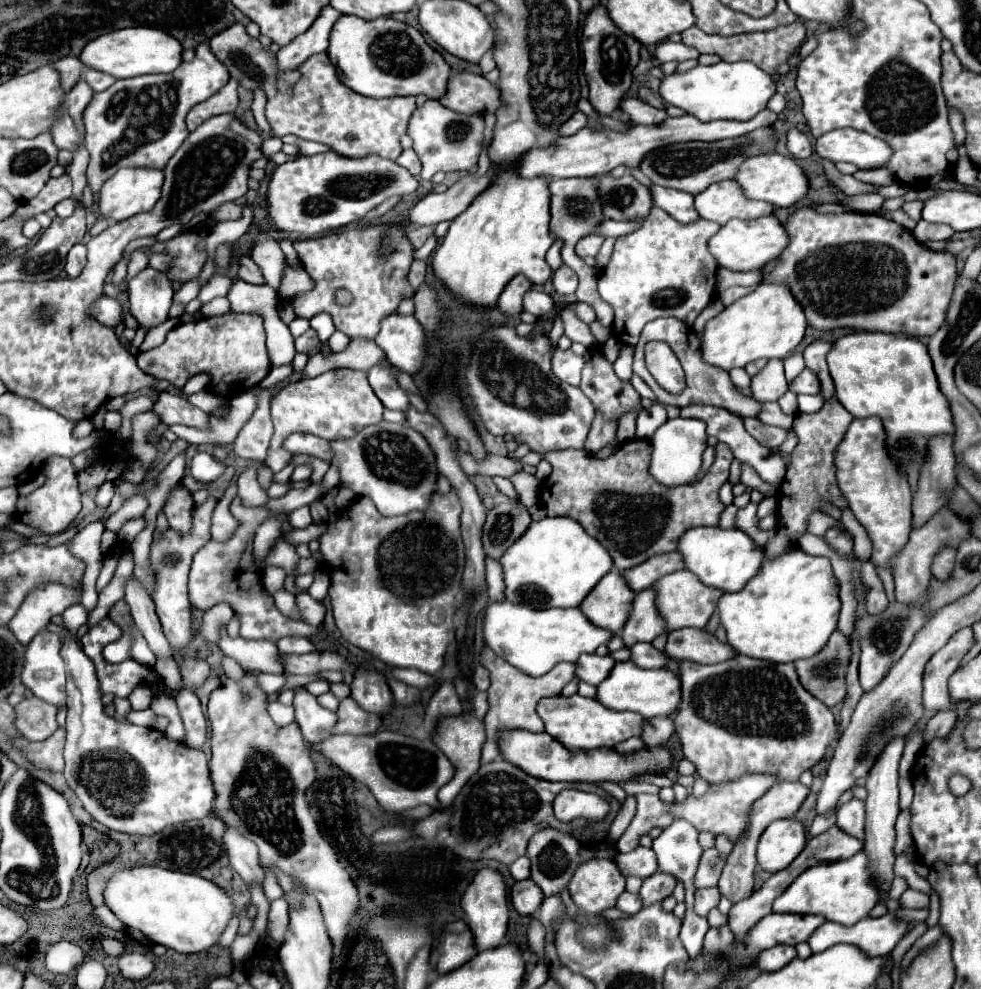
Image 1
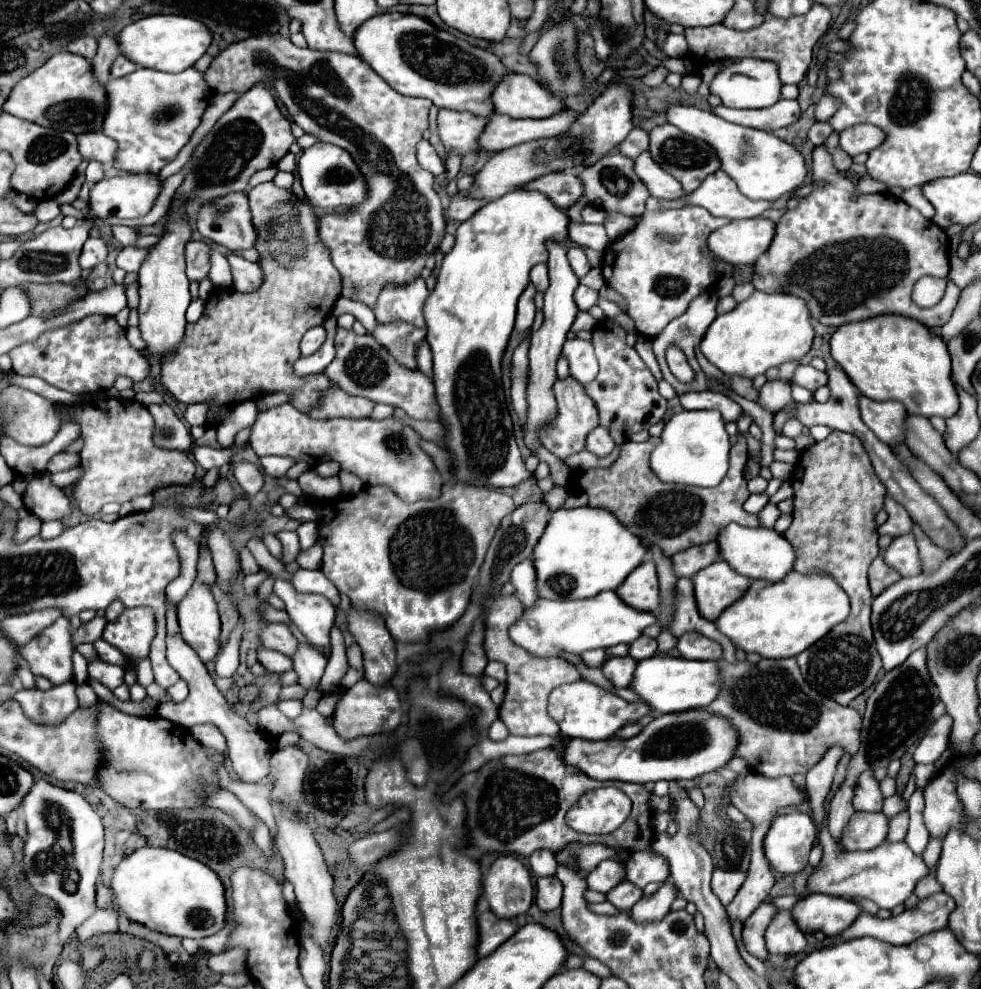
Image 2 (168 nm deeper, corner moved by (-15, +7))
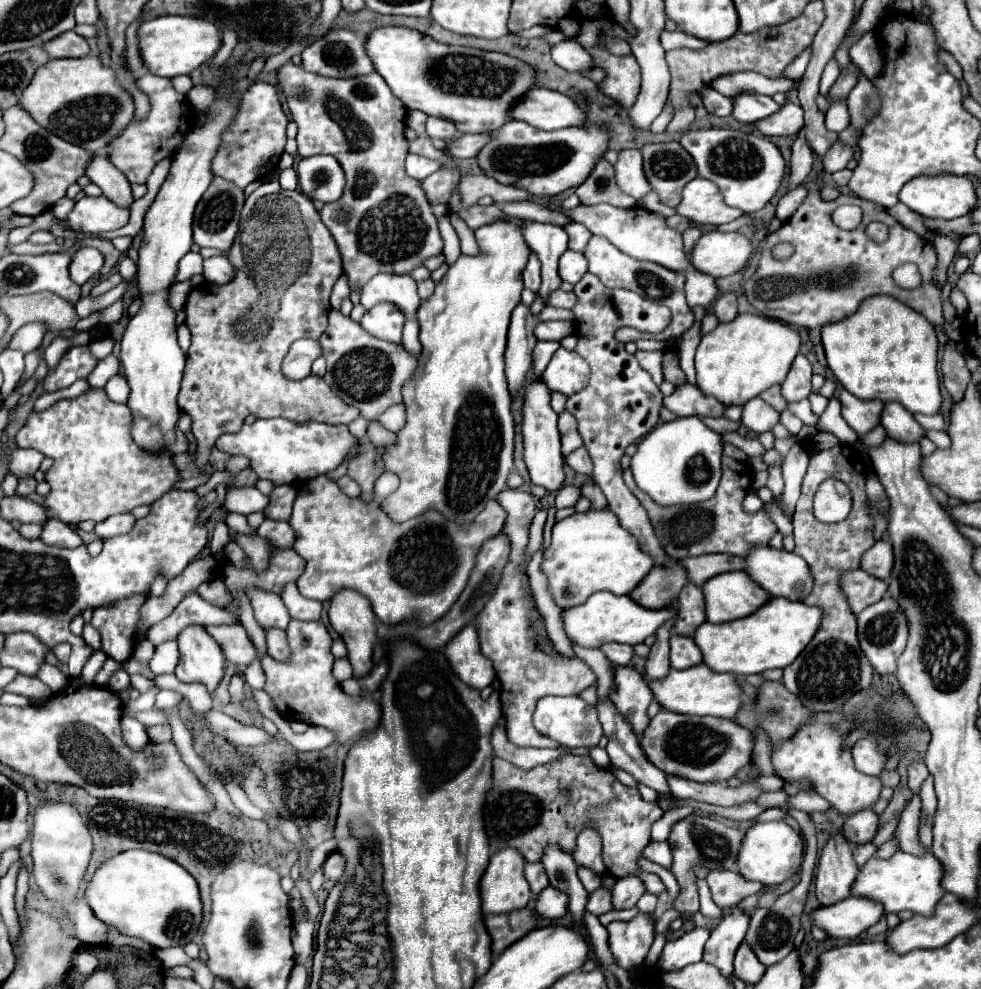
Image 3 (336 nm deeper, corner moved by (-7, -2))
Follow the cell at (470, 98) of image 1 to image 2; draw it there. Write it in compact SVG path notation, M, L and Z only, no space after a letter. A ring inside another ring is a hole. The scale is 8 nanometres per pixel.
M508 73L492 91L494 113L514 119L542 119L564 109L564 103L528 75Z

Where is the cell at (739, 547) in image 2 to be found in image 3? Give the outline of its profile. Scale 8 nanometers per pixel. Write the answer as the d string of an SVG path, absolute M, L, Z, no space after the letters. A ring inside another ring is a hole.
M770 546L752 548L752 552L746 556L746 572L752 580L756 580L764 590L768 590L772 596L784 596L788 600L802 602L812 592L812 574L804 558L796 556L794 552L786 550L774 550Z

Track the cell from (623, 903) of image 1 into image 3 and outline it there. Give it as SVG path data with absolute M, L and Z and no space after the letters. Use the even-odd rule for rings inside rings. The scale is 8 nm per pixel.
M598 888L596 892L590 892L590 894L588 894L586 912L594 914L594 916L600 916L600 914L610 912L610 910L612 910L612 892L610 892L610 890Z

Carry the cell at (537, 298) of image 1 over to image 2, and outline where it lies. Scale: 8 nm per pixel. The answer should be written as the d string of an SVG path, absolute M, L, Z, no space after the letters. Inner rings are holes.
M544 263L536 265L530 273L530 279L532 279L534 287L538 289L538 293L542 293L544 289L548 289L548 267Z

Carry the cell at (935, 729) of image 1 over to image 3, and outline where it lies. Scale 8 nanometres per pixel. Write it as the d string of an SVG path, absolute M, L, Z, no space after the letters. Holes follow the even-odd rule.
M916 762L908 768L908 788L918 794L920 792L920 786L922 782L928 778L928 768L924 762Z

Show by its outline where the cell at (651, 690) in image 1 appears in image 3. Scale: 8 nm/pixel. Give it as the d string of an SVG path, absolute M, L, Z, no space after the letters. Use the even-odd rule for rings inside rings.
M698 664L686 670L670 670L670 674L664 680L648 682L648 686L654 692L654 698L660 702L664 710L678 712L678 714L690 714L690 716L718 716L718 718L734 718L740 710L740 696L742 688L738 684L738 678L730 672L718 674L712 672L706 664Z

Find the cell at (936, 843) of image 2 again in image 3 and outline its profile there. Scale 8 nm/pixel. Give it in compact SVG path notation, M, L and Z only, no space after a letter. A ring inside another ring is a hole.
M914 796L906 804L902 818L892 836L898 842L898 850L908 850L910 854L916 854L916 856L926 852L918 842L918 824L920 824L920 796Z

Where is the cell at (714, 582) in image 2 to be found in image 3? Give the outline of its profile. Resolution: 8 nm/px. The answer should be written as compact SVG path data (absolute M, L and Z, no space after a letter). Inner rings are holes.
M724 572L704 586L706 616L710 622L730 622L756 612L770 594L758 586L746 572Z

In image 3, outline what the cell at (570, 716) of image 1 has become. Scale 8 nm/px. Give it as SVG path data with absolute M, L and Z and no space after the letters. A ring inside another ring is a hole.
M544 696L534 712L534 728L568 748L594 748L602 738L598 712L580 696Z

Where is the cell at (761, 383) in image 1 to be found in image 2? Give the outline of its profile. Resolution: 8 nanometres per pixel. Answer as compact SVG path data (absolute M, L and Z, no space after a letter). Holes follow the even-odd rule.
M784 379L766 381L764 387L760 389L760 401L758 403L770 413L778 413L784 405L788 405L792 401L790 387L792 387L792 383L784 383Z

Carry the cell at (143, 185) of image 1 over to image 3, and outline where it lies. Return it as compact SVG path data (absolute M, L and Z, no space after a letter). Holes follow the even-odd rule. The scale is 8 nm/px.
M84 196L76 202L72 212L60 220L60 224L68 230L82 232L82 234L100 234L108 230L116 230L128 222L128 210L116 208L106 196Z

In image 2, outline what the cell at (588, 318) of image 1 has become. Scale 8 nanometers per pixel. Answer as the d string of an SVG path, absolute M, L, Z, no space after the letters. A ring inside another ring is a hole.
M578 285L576 293L574 293L574 299L576 299L576 305L580 307L580 311L588 311L594 305L598 305L598 291L594 291L586 285Z

